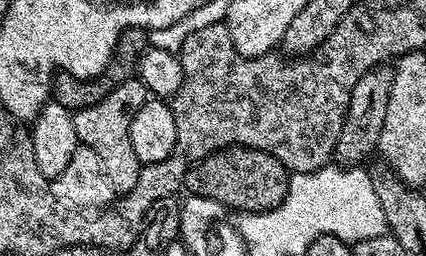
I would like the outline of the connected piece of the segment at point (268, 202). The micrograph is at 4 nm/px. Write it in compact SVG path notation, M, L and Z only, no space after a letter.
M230 147L208 155L190 167L183 187L188 194L219 201L230 212L252 213L278 207L289 188L290 172L275 157L251 147Z

